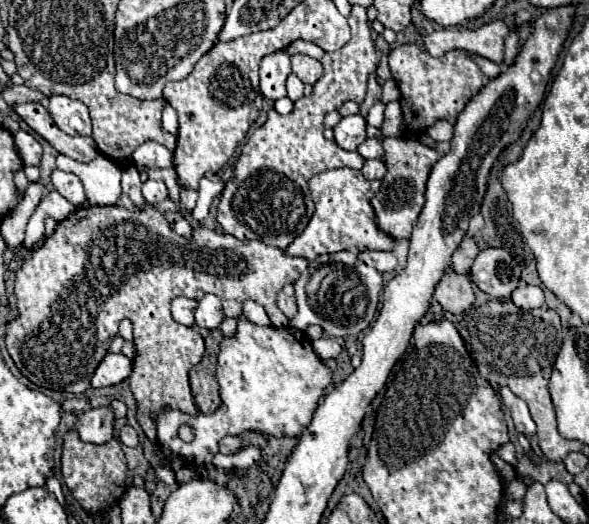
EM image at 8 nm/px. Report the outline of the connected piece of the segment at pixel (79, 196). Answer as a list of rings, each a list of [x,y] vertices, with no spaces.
[[[53,170],[51,172],[51,184],[65,200],[69,200],[73,204],[83,204],[85,202],[83,184],[75,174],[63,172],[63,170]]]

